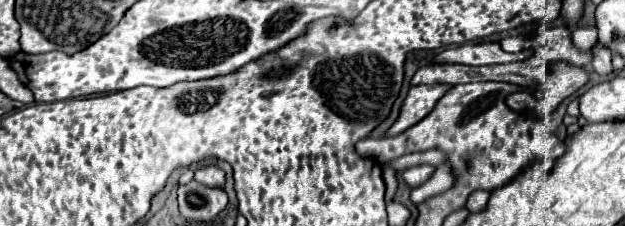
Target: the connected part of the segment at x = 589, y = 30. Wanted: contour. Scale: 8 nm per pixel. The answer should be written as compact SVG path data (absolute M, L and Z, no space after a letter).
M581 25L573 31L573 41L579 49L591 49L593 43L597 41L597 29L591 27L591 25Z

